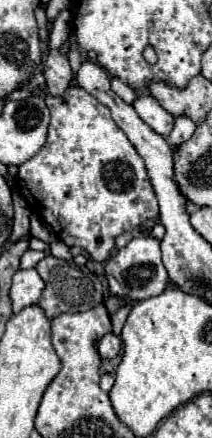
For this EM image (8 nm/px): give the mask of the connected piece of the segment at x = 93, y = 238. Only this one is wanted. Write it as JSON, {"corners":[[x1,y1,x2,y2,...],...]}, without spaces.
{"corners":[[74,86,62,96,46,96,46,106,50,110,48,140,32,160,18,166,20,194,30,210,46,222,66,246,80,246,92,260,104,262,114,250,116,236,132,230,148,218,158,218,158,202,144,160,138,156,126,134,116,126,110,110,86,90]]}

